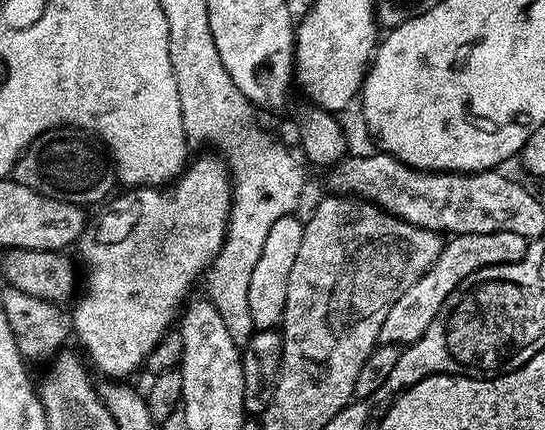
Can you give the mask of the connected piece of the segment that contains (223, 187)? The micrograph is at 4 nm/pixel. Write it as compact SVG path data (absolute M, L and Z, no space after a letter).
M220 157L217 158L197 158L186 165L183 173L176 179L175 184L168 188L158 188L155 186L139 186L136 188L126 189L125 194L118 193L116 196L110 197L104 203L101 215L97 219L86 221L85 230L82 231L81 237L75 243L75 250L81 253L80 265L85 265L85 278L83 274L83 288L85 284L85 295L81 299L76 299L77 307L74 308L73 314L71 310L71 330L81 341L83 349L89 353L88 361L98 366L109 380L125 380L132 370L137 370L140 366L146 365L150 352L155 348L155 344L159 344L159 340L163 335L170 333L169 326L178 321L179 315L190 297L193 285L198 285L199 279L208 271L209 266L215 260L215 256L219 252L219 248L223 244L225 234L229 231L229 206L233 203L233 191L231 189L231 179L226 163Z

